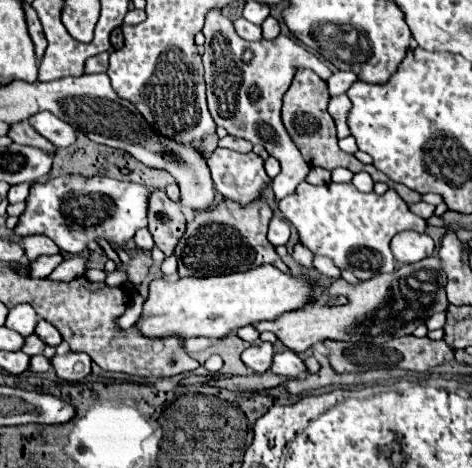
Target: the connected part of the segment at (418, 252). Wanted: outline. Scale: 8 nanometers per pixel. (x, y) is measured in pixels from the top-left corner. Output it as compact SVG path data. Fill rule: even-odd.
M399 232L391 240L391 252L397 262L411 264L423 260L435 252L435 244L427 234L419 232Z

